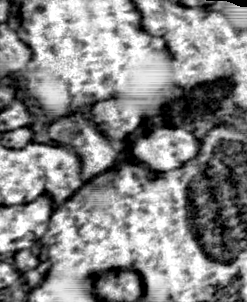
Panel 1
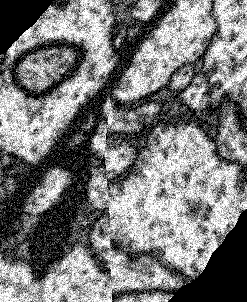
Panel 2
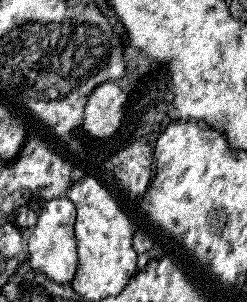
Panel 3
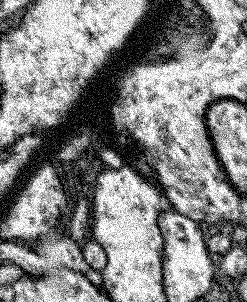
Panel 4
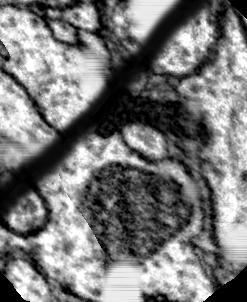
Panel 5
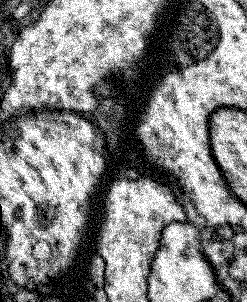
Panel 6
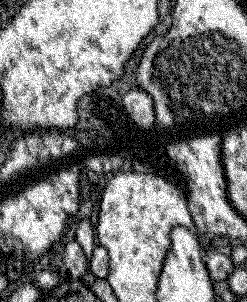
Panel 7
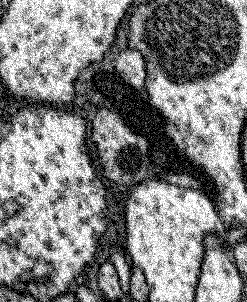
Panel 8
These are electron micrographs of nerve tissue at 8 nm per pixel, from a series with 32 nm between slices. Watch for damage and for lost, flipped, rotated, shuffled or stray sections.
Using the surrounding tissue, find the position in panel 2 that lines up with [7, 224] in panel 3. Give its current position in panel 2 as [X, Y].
[135, 14]

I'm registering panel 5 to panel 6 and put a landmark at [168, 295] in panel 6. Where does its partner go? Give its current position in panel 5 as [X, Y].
[0, 86]

